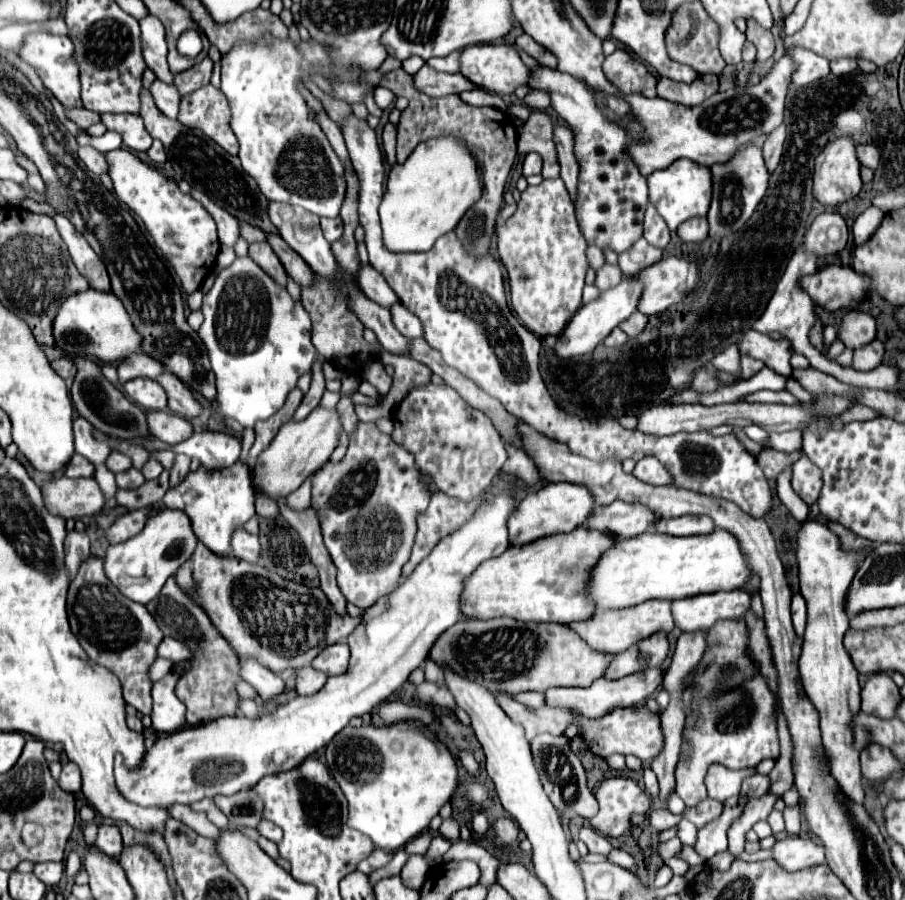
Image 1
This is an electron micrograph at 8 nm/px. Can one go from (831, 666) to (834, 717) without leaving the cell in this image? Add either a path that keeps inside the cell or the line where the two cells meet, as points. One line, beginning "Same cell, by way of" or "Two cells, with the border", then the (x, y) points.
Same cell, by way of (834, 692)

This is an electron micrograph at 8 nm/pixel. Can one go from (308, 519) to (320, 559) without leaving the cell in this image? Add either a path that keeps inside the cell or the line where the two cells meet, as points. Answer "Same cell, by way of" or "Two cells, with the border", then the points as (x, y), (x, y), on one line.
Same cell, by way of (311, 550)

